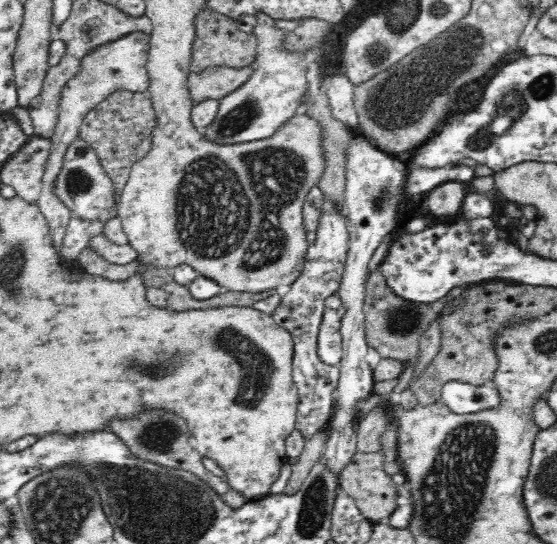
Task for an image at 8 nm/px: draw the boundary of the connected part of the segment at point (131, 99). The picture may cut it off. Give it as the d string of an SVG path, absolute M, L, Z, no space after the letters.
M112 92L85 113L78 136L97 151L101 164L118 189L116 199L121 196L133 163L137 161L137 146L151 134L156 123L154 110L146 92Z

